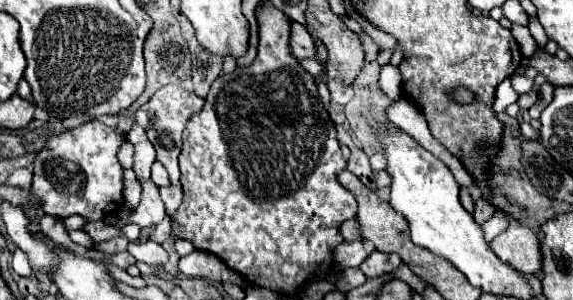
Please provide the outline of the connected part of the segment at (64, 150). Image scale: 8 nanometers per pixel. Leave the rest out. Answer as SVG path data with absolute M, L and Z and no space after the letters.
M91 120L67 132L51 134L43 150L37 152L35 162L33 162L31 192L41 200L43 212L57 218L67 218L71 214L77 214L85 220L103 220L105 216L113 214L123 204L123 180L121 180L123 168L115 156L121 144L123 144L123 136L119 136L115 128L103 124L101 120Z

